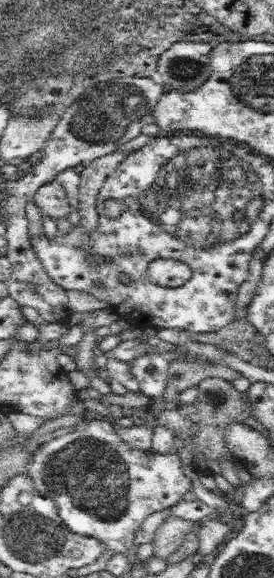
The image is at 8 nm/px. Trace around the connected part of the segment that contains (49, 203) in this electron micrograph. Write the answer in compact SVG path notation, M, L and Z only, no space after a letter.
M60 178L47 183L36 191L33 198L34 207L40 215L48 217L54 223L60 223L62 219L68 219L72 213L68 197L68 190L65 180Z

